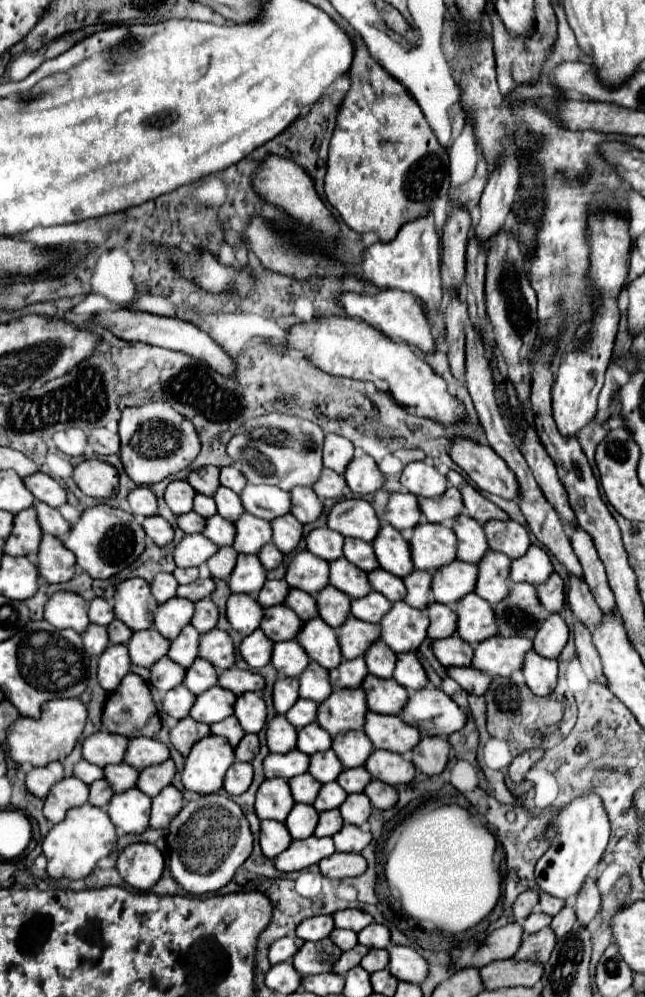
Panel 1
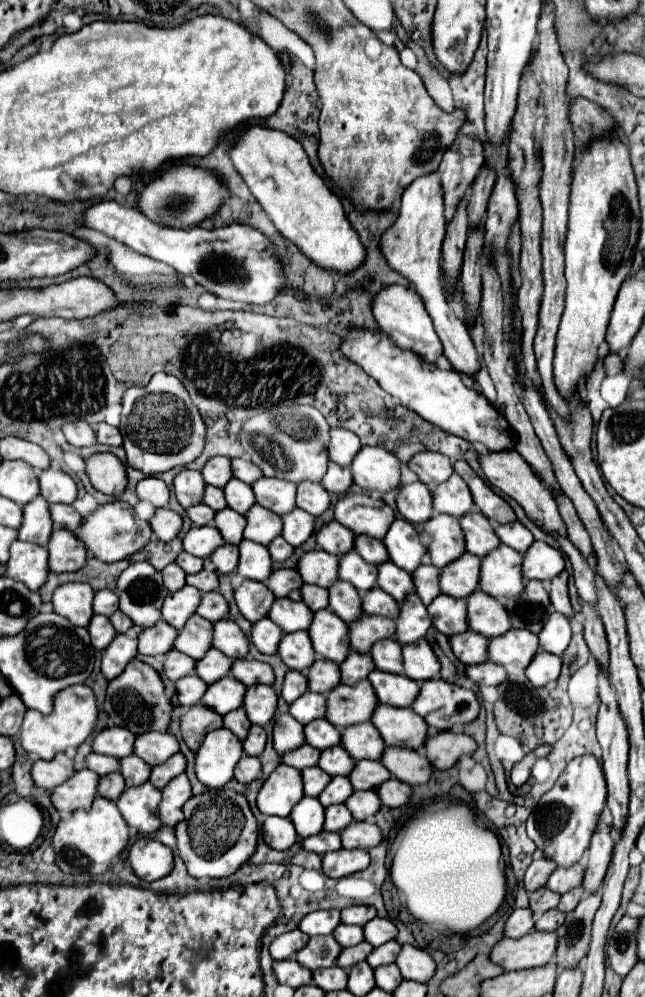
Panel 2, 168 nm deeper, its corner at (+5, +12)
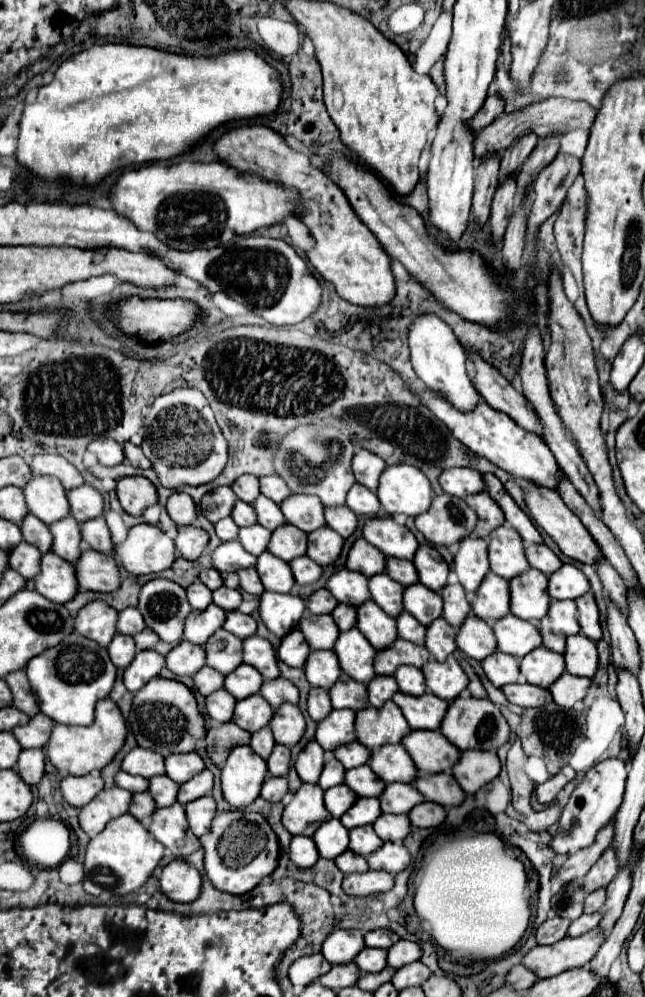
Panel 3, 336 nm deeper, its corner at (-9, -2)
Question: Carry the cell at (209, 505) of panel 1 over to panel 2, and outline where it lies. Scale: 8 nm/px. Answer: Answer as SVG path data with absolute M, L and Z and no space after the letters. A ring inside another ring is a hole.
M207 486L205 488L205 496L203 496L203 502L207 506L211 506L213 510L223 510L227 504L225 504L225 494L221 488L215 488L215 486Z

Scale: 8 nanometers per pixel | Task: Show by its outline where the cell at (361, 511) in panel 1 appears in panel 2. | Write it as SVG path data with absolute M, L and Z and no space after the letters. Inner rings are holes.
M347 492L335 506L335 520L355 534L381 540L381 536L389 530L389 524L393 524L395 514L381 498Z

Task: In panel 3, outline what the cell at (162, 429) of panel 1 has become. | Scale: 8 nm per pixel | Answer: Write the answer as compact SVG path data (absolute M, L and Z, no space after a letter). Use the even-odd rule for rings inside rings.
M173 388L171 392L159 396L151 404L149 414L145 416L145 428L147 428L147 436L141 444L141 448L143 448L143 454L151 460L161 486L171 488L171 490L175 490L183 484L199 486L199 484L207 484L207 482L215 480L223 472L223 466L227 464L227 442L213 418L213 410L211 410L207 398L199 390Z

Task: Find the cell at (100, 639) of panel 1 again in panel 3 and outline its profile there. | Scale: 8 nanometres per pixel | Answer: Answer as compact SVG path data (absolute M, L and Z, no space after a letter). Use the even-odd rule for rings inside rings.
M115 634L115 638L109 644L109 658L117 668L127 668L131 664L131 660L137 654L135 642L131 636L123 636L123 634Z

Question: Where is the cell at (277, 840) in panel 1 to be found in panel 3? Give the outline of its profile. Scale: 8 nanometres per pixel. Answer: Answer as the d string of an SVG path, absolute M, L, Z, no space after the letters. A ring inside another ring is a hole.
M293 836L289 844L289 858L299 868L309 868L317 862L319 852L309 836Z

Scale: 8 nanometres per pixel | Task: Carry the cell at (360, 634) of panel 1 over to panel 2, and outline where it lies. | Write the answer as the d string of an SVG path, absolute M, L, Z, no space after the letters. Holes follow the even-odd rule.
M363 614L359 620L349 624L349 638L351 638L351 648L355 652L367 654L369 648L377 640L393 638L393 620L383 618L383 616L367 616Z

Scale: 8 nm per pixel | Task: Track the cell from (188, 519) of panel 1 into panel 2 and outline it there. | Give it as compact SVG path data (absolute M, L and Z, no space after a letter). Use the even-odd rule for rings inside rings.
M197 504L197 506L189 508L187 514L189 514L189 518L191 518L197 526L207 526L207 524L213 524L215 510L211 510L207 504Z

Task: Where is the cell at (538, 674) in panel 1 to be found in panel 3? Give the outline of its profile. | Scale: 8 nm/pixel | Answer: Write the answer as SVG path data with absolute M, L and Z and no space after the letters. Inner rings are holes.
M563 672L547 690L553 696L553 702L563 706L563 708L575 708L577 702L583 700L587 688L589 688L589 678L581 678L581 676L571 676L567 672Z

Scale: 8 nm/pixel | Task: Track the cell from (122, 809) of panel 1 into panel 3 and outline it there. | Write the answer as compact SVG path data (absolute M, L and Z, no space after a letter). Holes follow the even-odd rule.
M179 802L167 808L157 808L145 824L149 834L165 848L169 848L177 858L189 856L201 846L199 840L187 830L185 810Z

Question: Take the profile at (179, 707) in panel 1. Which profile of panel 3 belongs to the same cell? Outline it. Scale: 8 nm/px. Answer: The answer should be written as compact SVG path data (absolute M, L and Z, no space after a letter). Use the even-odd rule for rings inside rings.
M217 690L205 698L205 712L217 722L229 722L233 718L235 698L227 690Z

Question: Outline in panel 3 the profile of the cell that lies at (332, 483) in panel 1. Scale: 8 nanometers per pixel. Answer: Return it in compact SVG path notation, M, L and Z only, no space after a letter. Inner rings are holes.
M353 484L351 490L347 492L347 500L345 504L355 512L355 514L363 514L363 516L373 516L381 510L379 498L373 490L361 486L361 484Z

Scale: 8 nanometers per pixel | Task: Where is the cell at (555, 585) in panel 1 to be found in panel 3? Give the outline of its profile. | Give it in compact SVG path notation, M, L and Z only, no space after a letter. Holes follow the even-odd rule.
M593 592L583 594L581 598L575 600L577 604L577 612L579 612L579 626L581 632L591 638L593 642L601 640L601 624L599 624L599 610L593 598Z

